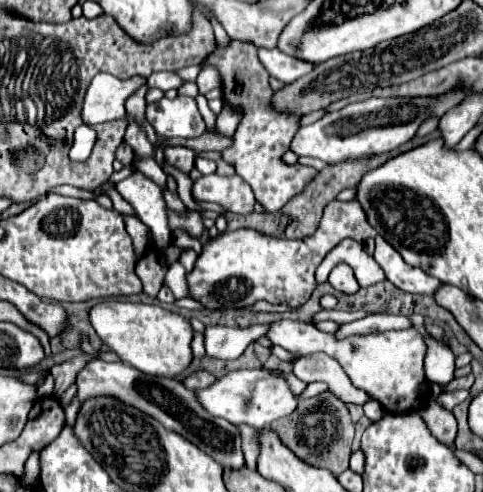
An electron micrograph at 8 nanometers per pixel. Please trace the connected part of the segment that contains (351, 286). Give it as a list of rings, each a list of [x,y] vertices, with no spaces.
[[[337,264],[337,266],[331,270],[331,274],[329,274],[329,284],[331,284],[335,290],[343,292],[343,294],[355,294],[355,292],[359,290],[359,284],[357,284],[357,280],[355,280],[355,276],[353,276],[353,270],[351,270],[351,266],[347,266],[347,264]]]

